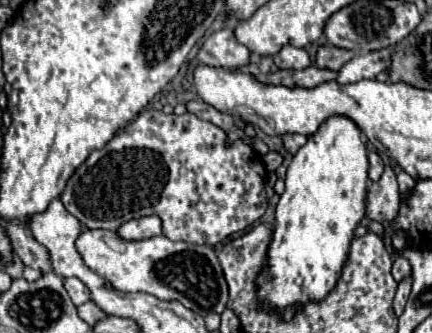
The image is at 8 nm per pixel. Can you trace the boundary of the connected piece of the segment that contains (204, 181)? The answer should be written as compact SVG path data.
M149 109L139 113L103 149L97 149L87 157L87 161L67 181L61 201L67 211L89 229L115 231L133 217L159 215L167 239L213 247L229 235L245 231L265 213L265 167L259 153L243 141L227 145L227 133L209 121L203 121L193 113L165 115L163 111Z

